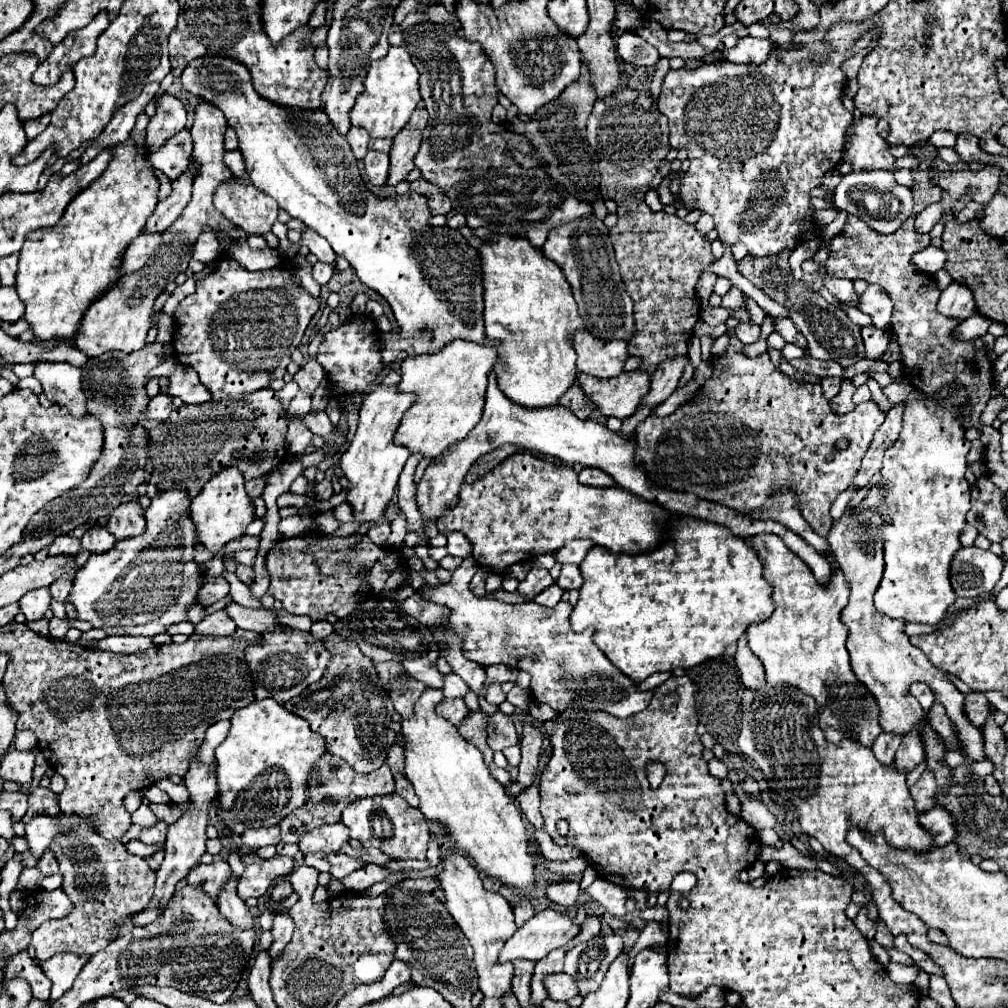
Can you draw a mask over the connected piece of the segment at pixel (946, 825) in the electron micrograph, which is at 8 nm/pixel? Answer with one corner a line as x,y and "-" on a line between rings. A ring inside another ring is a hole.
932,807
932,809
924,811
924,813
920,813
918,821
934,837
936,847
944,847
944,845
954,841
954,835
956,835
956,829
952,825
954,821
944,809

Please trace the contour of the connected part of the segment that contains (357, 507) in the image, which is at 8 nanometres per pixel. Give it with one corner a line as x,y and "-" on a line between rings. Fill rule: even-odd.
378,385
374,391
370,391
366,395
366,399
362,403
358,429
356,429
346,453
340,457
342,475
350,483
350,487
346,489
346,503
352,507
354,519
358,523
376,523
384,515
388,503
394,497
398,477
404,469
404,463
406,463
410,451
406,447
396,445
392,437
400,425
404,411
412,403
414,403
412,393
400,393
388,385

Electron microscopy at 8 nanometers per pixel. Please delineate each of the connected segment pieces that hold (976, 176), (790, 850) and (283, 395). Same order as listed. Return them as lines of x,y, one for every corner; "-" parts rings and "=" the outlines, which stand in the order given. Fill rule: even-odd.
984,165
980,171
952,171
942,173
936,171
938,185
948,191
952,199
970,197
980,205
988,205
1000,185
1002,169
998,165
=
784,841
782,849
762,847
760,861
762,861
762,863
768,863
768,861
780,861
784,867
790,867
790,869
810,869
810,871
818,869
818,867
816,867
816,861
810,859
808,855
802,855
796,847
790,845
790,841
=
292,380
288,383
285,383
283,389
279,391
279,398
282,399
282,407
284,407
284,419
290,421
292,415
288,412
290,401
295,395
299,392
298,384

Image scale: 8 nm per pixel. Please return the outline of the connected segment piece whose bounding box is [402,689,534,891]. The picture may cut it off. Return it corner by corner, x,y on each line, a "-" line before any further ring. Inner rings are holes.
426,689
414,705
414,715
410,719
402,719
402,737
406,741
404,775
414,785
414,791
420,797
420,811
424,813
426,819
432,819
444,825
448,839
454,841
456,847
462,847
462,851
466,851
474,859
476,867
484,871
488,877
502,879
504,885
510,885
520,891
532,889
534,859
528,853
528,831
526,831
522,813
508,797
504,785
500,785
490,775
478,747
468,743
450,721
444,721
444,717
436,713
436,705
442,699
444,699
442,689

